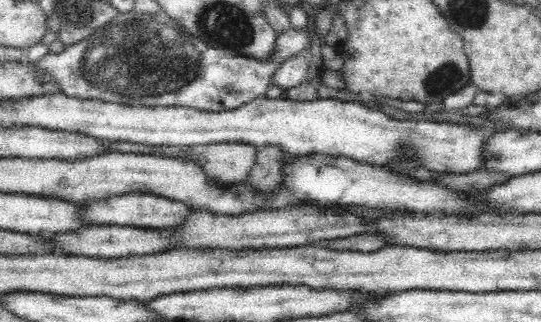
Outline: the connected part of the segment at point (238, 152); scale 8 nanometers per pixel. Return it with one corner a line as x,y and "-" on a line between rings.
218,143
178,148
163,146
155,152
161,157
175,156
175,158
194,161
207,173
209,181
215,181
219,187
227,187
244,182
249,177
249,172
255,166
257,147
247,143

